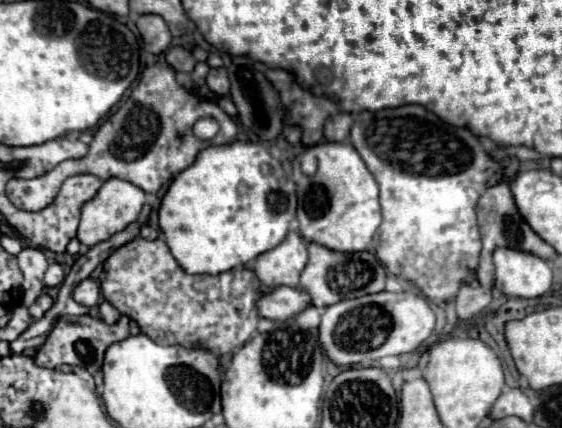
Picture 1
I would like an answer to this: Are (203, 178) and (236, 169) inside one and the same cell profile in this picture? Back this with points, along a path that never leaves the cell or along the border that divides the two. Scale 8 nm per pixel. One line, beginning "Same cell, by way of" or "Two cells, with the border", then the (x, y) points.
Same cell, by way of (218, 182)

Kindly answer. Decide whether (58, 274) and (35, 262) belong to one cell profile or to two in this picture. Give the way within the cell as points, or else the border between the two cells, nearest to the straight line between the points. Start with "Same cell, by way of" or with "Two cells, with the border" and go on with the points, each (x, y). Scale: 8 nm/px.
Two cells, with the border (46, 287), (44, 285), (43, 278), (45, 272), (49, 269), (50, 262)

